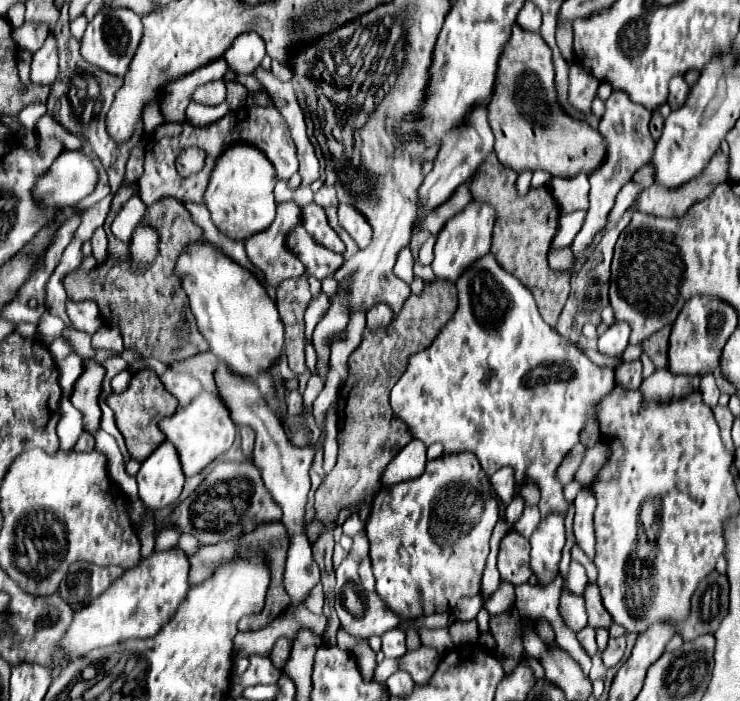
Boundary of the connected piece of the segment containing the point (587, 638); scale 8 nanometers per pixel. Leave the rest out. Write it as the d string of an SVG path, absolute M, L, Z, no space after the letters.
M585 626L581 632L577 632L577 640L581 642L581 646L585 648L585 652L589 656L593 656L597 652L597 644L595 644L595 630L591 626Z

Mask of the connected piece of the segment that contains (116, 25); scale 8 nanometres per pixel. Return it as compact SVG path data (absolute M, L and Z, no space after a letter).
M101 8L95 18L87 24L87 30L81 38L81 54L83 58L109 72L109 74L117 74L117 76L125 76L127 68L129 68L129 60L133 58L133 52L137 50L137 44L141 42L141 16L135 14L129 8Z

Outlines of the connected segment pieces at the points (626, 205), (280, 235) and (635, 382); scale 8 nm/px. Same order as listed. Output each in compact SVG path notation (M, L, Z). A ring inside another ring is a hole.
M629 182L629 184L625 184L625 186L621 188L621 192L617 194L613 212L609 212L609 228L613 228L613 224L617 224L617 220L621 220L623 212L631 208L637 192L641 192L641 188L639 188L637 184L633 184L633 182Z
M283 202L277 206L277 216L273 220L273 224L269 228L265 228L263 232L259 234L253 234L251 238L245 240L245 248L247 248L247 256L249 260L263 270L267 282L271 286L279 286L283 280L287 278L297 278L303 274L303 264L301 260L297 258L297 254L293 254L287 246L287 236L289 232L301 224L301 208L295 204L295 202Z
M641 360L633 362L623 362L615 368L615 382L621 384L623 388L637 390L641 386Z

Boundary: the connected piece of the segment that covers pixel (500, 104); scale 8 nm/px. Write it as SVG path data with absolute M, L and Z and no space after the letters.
M513 26L509 44L505 44L505 52L501 52L501 60L497 66L497 80L495 80L493 96L489 102L489 126L495 134L495 154L499 162L513 168L515 172L547 170L553 176L563 176L563 178L571 178L579 174L581 170L589 174L605 158L605 144L597 130L563 114L555 98L553 76L555 72L553 72L551 50L541 38L541 34L525 32L523 28Z

